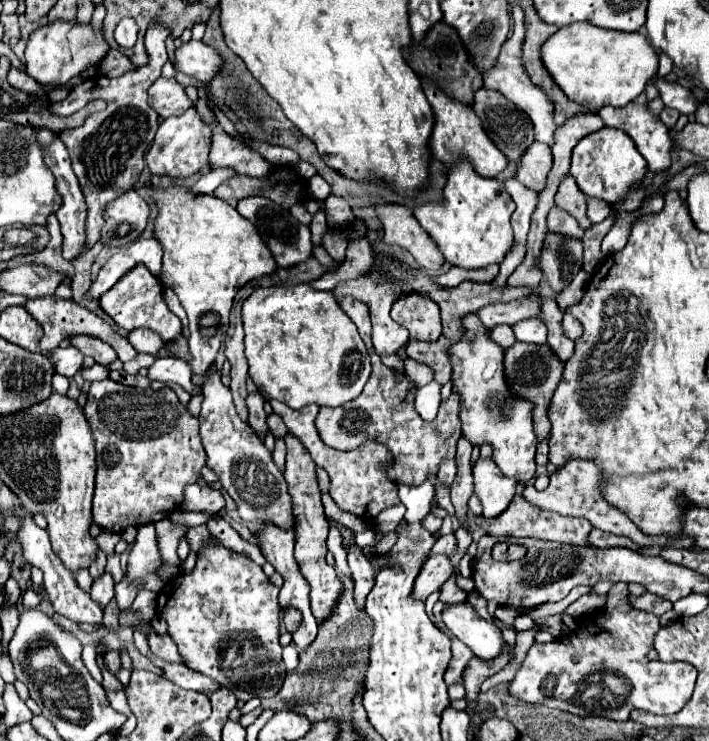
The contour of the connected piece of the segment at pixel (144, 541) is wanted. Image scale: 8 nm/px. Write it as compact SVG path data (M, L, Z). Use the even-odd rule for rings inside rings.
M154 525L138 527L138 537L132 543L128 555L128 567L122 581L116 585L116 601L120 609L128 609L136 599L138 591L146 587L146 583L158 583L158 591L164 587L164 581L158 577L158 569L162 567L162 557L158 551L158 537Z

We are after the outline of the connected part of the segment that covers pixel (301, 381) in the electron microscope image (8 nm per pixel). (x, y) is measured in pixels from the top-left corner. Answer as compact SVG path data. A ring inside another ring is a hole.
M308 283L294 287L258 287L244 301L242 321L246 331L246 357L250 365L248 375L266 401L276 399L292 409L302 409L312 403L318 407L340 407L362 393L370 377L370 357L356 325L340 309L332 293L316 291Z

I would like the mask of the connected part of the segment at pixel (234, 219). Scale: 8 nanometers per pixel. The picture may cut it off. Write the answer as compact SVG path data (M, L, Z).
M178 185L152 189L152 193L160 207L154 237L160 239L164 247L160 281L174 289L188 313L188 343L192 353L192 361L188 363L192 365L192 373L204 375L214 363L228 329L228 315L238 289L252 279L272 275L278 265L256 227L226 201L214 195L192 197L190 189Z

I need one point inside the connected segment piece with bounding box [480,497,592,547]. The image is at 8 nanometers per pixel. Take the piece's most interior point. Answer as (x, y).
(522, 519)

